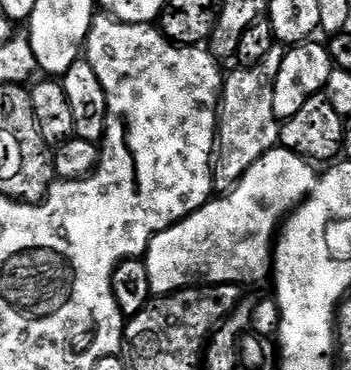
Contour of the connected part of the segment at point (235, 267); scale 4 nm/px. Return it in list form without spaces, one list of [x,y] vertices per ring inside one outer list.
[[[276,146],[268,151],[245,176],[224,192],[222,199],[210,198],[195,213],[166,230],[161,231],[151,241],[145,254],[148,277],[152,294],[168,295],[189,286],[212,285],[214,283],[257,283],[260,279],[268,280],[273,266],[275,240],[285,222],[315,189],[319,178],[314,164],[294,151],[283,146]]]

